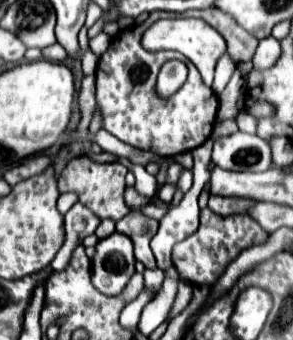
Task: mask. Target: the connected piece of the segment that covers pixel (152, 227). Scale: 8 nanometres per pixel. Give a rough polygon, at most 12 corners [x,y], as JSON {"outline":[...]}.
{"outline":[[130,211],[116,231],[134,241],[134,255],[146,269],[156,269],[150,239],[158,221]]}

